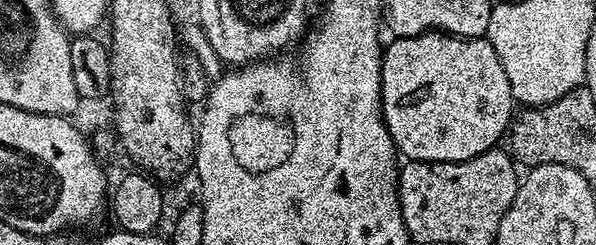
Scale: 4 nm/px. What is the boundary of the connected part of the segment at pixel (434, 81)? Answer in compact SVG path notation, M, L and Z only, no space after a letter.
M435 30L424 32L420 36L402 36L391 41L393 44L383 49L380 57L380 109L384 112L384 124L388 127L388 133L394 143L396 143L399 155L414 160L445 160L446 162L462 162L474 158L483 152L489 152L492 148L501 143L500 139L505 139L510 125L514 120L512 108L514 101L510 90L510 78L506 78L506 70L502 70L502 62L498 62L498 54L495 53L494 46L485 38L457 38L447 34L441 34Z

